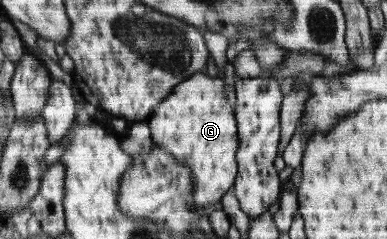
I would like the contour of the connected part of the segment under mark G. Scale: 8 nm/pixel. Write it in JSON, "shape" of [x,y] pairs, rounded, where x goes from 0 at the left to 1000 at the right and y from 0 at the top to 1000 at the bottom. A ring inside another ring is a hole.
{"shape":[[[504,305],[463,343],[439,393],[377,502],[390,577],[413,619],[434,628],[460,678],[496,711],[501,854],[517,866],[556,854],[599,787],[618,728],[610,636],[620,577],[599,444],[584,418],[584,351],[563,318]]]}

